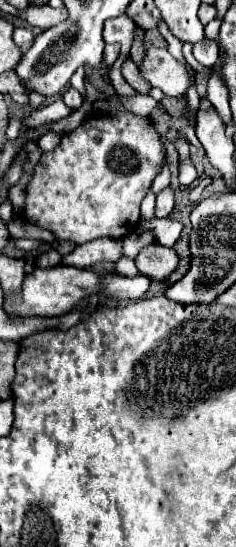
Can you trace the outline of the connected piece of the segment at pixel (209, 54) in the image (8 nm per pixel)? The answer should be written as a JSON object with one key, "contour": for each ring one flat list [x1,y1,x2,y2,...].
{"contour":[[209,38,199,40,197,44,193,44,193,56,199,64,213,68,213,64,217,62,217,42]]}

